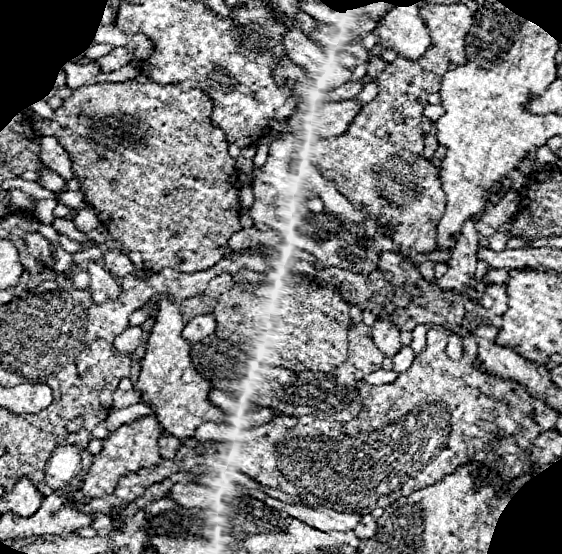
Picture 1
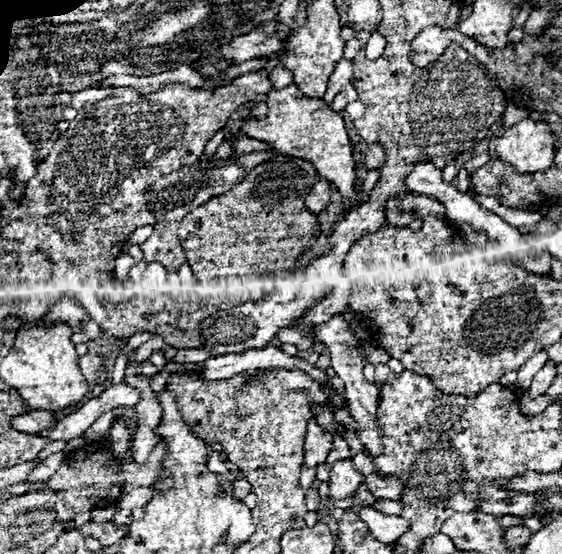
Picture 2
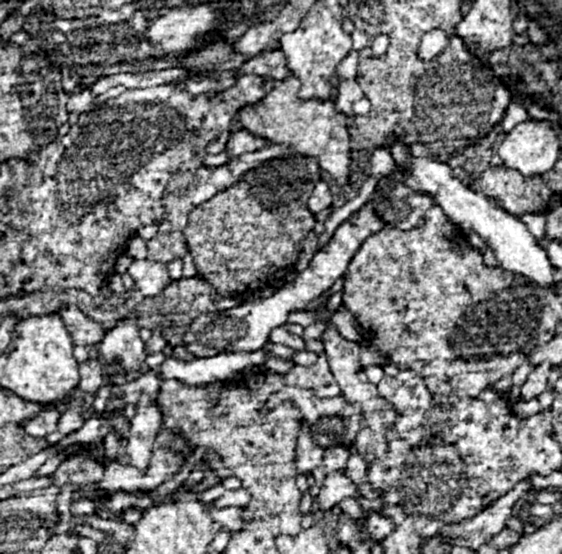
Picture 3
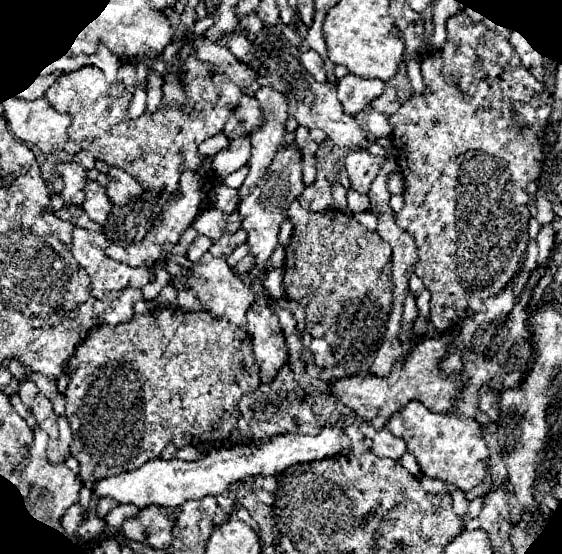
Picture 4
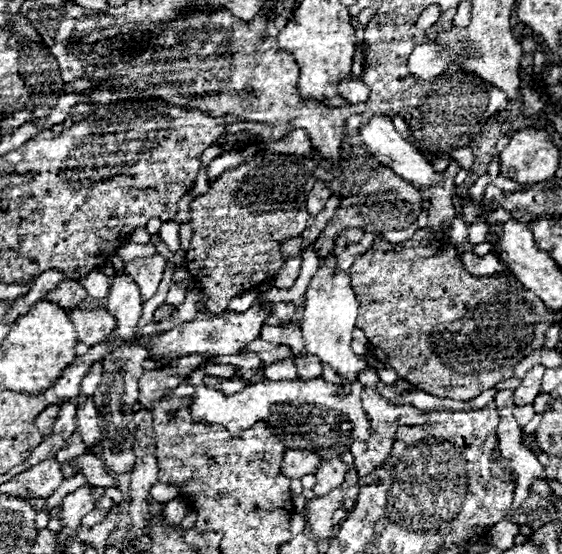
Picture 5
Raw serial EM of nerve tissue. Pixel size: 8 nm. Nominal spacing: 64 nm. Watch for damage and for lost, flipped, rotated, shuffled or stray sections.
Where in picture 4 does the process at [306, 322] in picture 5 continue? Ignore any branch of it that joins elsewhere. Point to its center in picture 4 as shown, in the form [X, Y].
[224, 295]

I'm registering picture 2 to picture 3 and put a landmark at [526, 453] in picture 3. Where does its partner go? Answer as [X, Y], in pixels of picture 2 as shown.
[531, 452]

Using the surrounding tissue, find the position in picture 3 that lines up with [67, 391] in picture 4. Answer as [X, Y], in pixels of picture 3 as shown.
[501, 379]

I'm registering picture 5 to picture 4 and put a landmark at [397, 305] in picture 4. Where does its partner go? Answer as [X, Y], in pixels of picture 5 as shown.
[235, 167]

